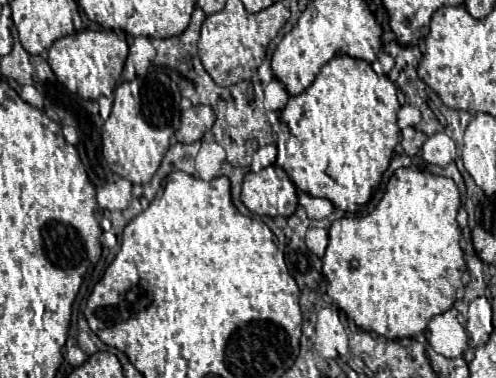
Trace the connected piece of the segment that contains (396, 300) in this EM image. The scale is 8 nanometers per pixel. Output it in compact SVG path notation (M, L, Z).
M397 169L373 213L365 217L343 217L329 227L329 245L322 257L322 273L333 305L343 309L359 329L377 333L385 339L417 337L423 333L431 317L453 307L457 289L463 285L461 275L465 259L459 247L461 229L455 221L459 205L461 197L453 179L413 169Z

